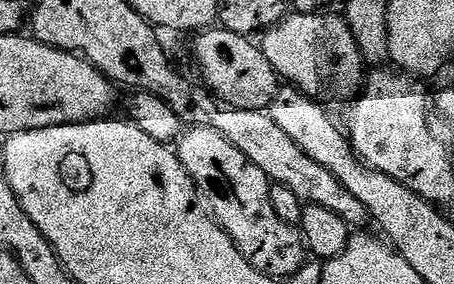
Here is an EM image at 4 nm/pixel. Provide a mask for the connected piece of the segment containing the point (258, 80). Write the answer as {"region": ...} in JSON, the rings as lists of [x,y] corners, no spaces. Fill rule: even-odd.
{"region":[[[210,27],[194,41],[193,57],[201,68],[200,80],[210,93],[236,109],[268,110],[277,94],[279,78],[271,63],[267,63],[260,44],[252,45],[248,36],[224,27]]]}

